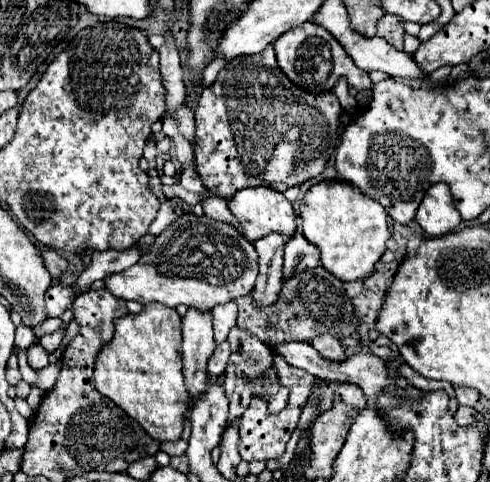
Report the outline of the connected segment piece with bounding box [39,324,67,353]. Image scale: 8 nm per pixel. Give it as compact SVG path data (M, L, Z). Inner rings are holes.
M63 324L61 328L52 334L45 335L39 339L39 343L47 350L49 353L53 353L61 344L64 337L67 326Z

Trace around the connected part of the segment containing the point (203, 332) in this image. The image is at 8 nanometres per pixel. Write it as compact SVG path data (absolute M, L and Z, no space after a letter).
M189 308L183 316L183 374L191 400L207 388L207 360L215 350L211 312Z

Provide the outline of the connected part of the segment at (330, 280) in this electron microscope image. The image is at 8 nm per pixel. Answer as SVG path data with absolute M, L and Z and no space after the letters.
M317 266L307 272L299 272L299 276L287 278L283 282L277 302L269 304L269 308L257 306L251 294L241 296L239 300L235 300L235 304L239 306L237 326L247 334L257 336L269 348L275 348L283 342L293 342L293 340L309 342L319 334L331 334L339 338L353 318L353 304L343 290L343 282L333 274L329 274L323 266Z

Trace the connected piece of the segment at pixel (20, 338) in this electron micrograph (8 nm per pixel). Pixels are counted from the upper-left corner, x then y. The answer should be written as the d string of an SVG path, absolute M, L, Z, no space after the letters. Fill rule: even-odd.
M21 324L21 326L17 326L17 336L15 336L15 344L19 346L19 348L29 348L33 342L37 342L37 338L33 336L33 330L31 328L27 328L25 324Z

